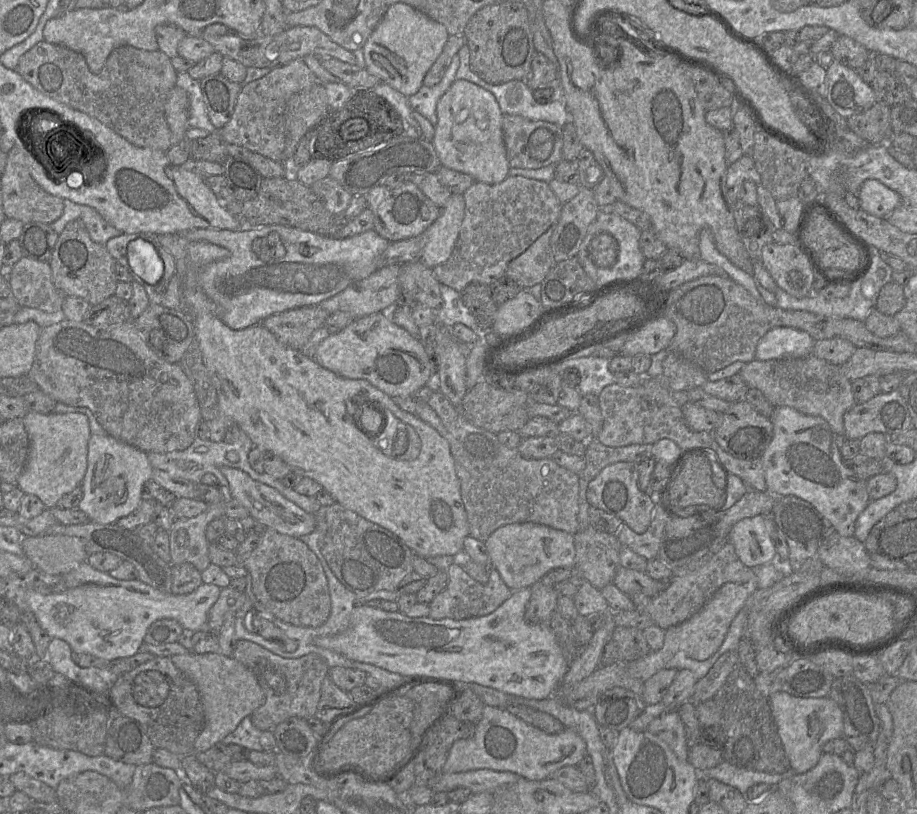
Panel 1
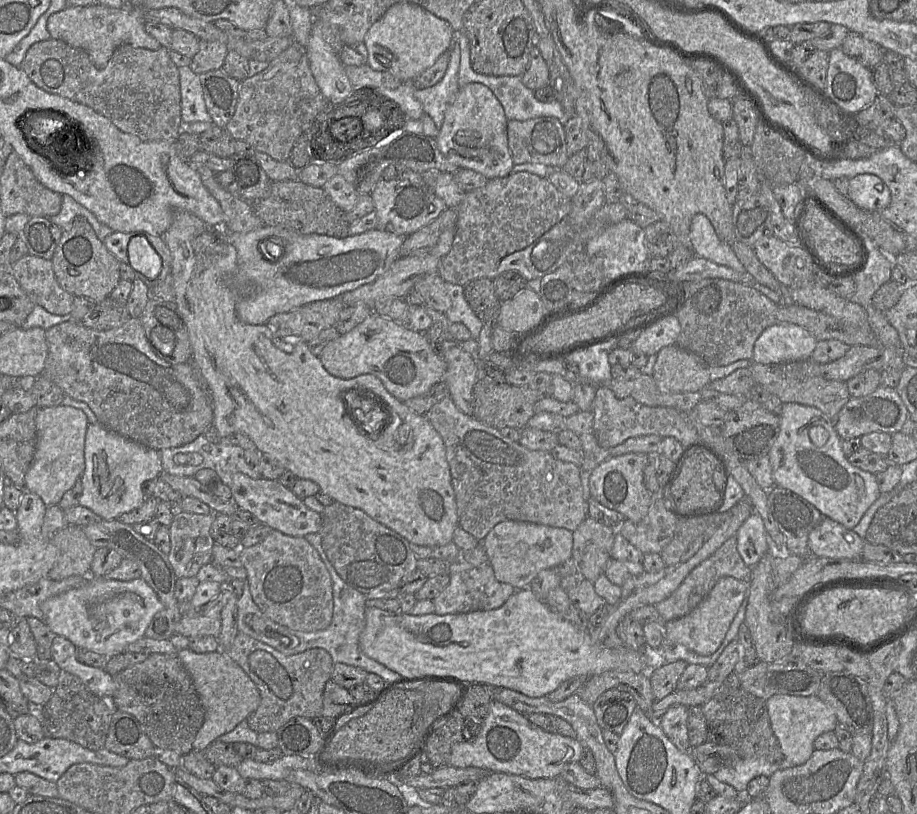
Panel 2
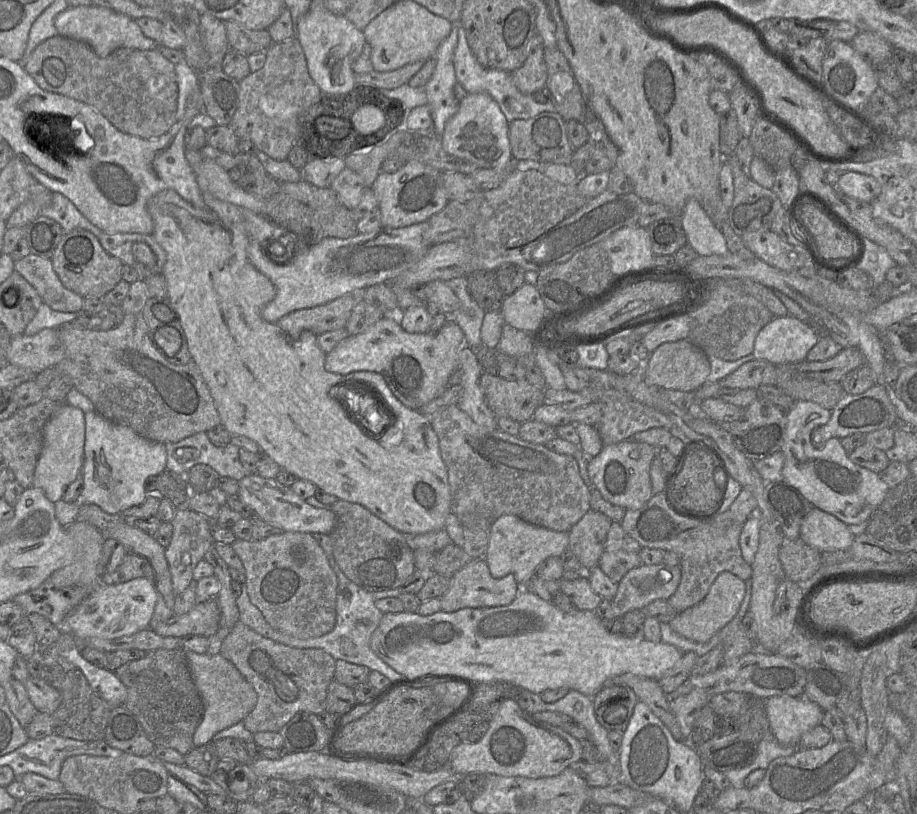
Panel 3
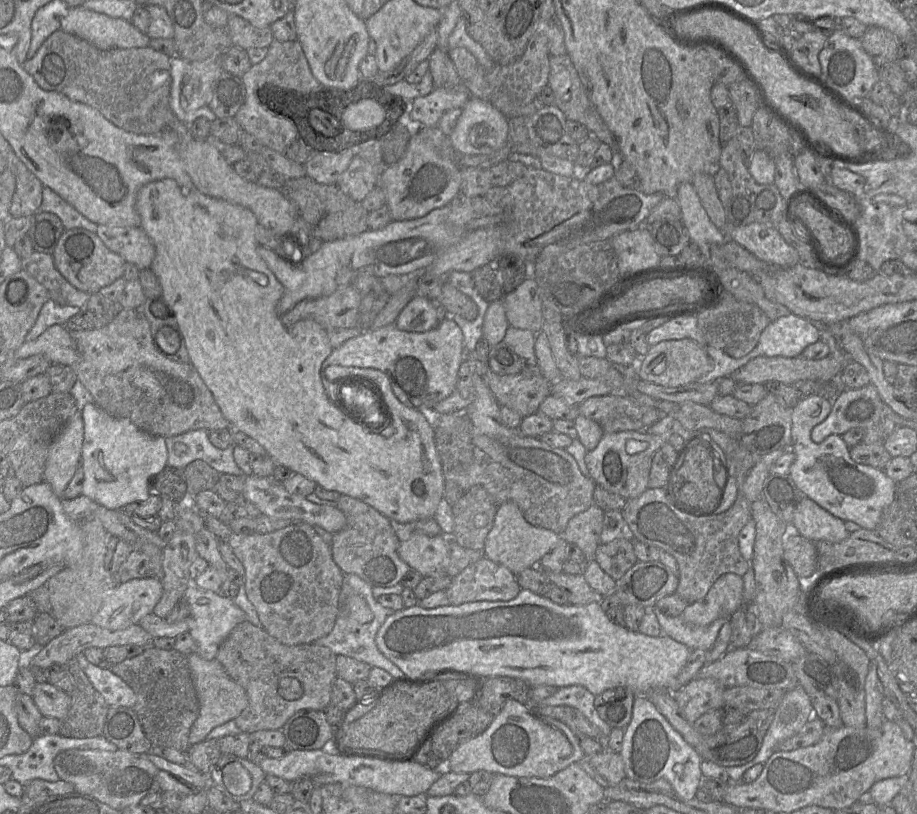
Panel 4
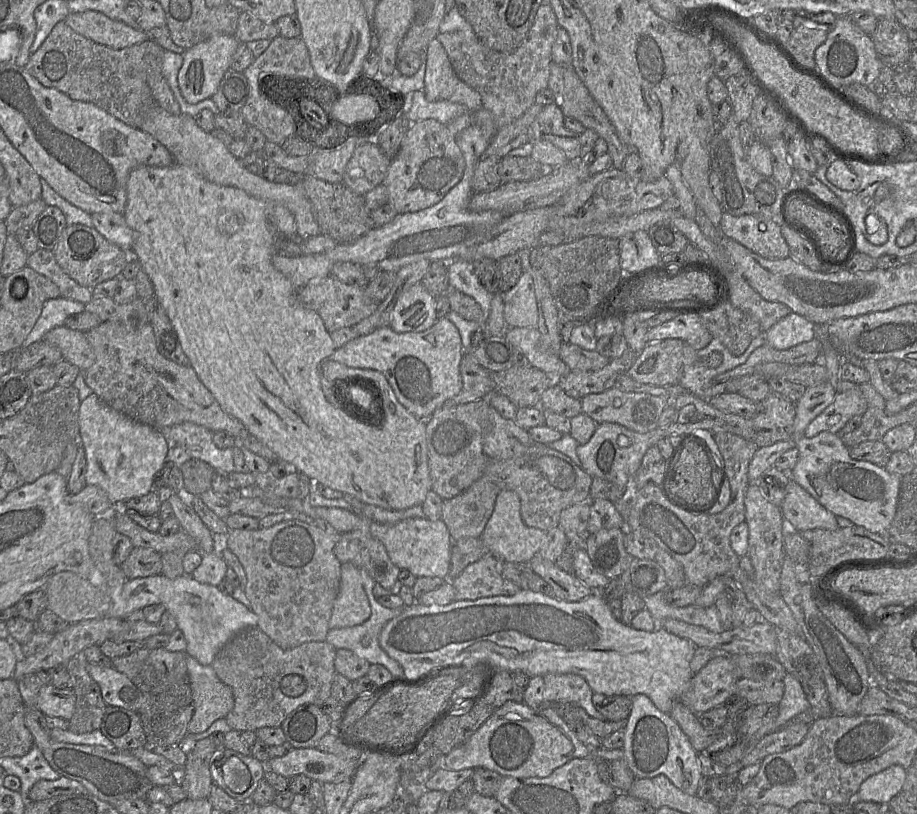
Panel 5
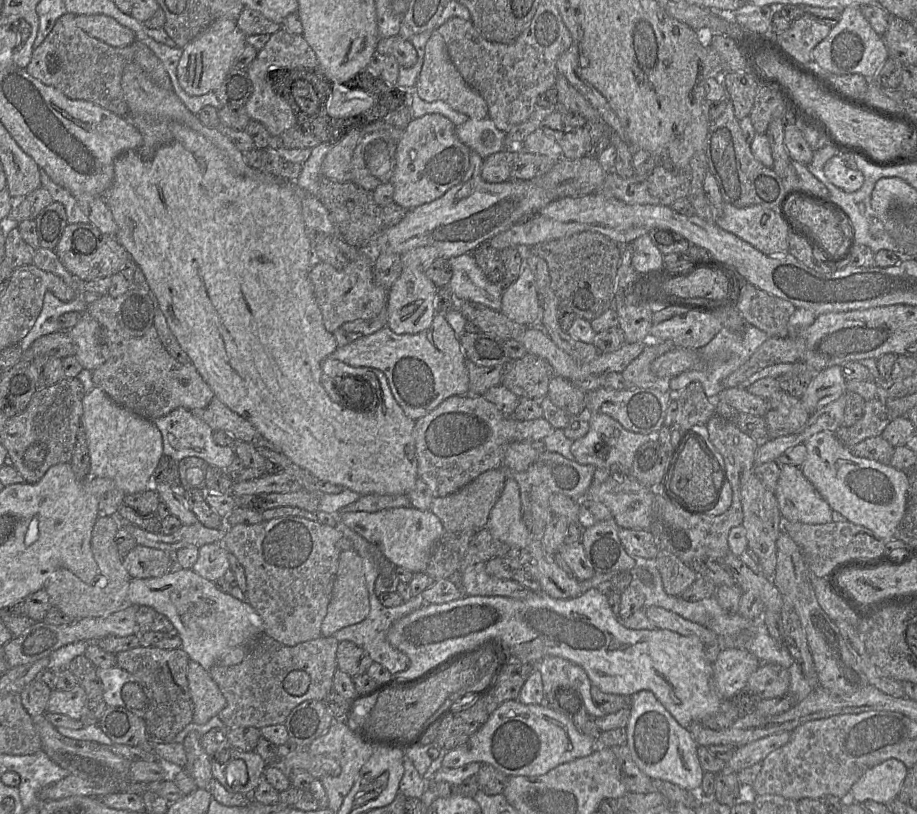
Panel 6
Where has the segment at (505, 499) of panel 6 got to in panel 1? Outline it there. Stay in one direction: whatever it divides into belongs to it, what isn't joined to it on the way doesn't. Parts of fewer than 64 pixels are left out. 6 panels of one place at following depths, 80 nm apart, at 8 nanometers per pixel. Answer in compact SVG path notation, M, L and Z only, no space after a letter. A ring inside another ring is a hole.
M524 522L504 525L496 529L484 543L491 567L499 572L512 591L531 588L554 569L575 567L574 535L543 524Z

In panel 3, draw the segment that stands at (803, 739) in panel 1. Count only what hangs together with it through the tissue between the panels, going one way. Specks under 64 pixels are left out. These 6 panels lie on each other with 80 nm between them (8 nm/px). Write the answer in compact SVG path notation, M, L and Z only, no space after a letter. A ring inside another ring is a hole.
M772 696L765 699L770 731L782 745L798 745L801 736L821 725L824 711L805 697Z

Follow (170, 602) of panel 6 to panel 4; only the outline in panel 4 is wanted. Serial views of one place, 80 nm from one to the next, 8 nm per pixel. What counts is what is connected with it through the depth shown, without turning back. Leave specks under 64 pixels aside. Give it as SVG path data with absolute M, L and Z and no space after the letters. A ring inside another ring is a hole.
M208 566L206 570L189 585L183 598L189 605L189 633L196 643L196 653L206 660L215 659L220 645L229 633L240 623L247 621L246 613L232 599L220 593L222 579L218 571ZM154 576L131 579L124 583L119 583L104 599L100 610L92 618L91 623L111 631L123 630L131 625L139 624L139 621L144 616L153 612L162 595L162 581Z

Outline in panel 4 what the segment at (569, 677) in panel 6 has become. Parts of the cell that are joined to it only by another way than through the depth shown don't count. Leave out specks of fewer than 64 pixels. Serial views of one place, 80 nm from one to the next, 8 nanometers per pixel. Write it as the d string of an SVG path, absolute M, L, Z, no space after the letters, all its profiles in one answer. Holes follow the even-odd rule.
M580 685L561 687L556 692L540 702L529 703L530 708L544 706L569 706L580 711L589 722L595 725L607 742L612 728L604 722L594 707L595 696Z

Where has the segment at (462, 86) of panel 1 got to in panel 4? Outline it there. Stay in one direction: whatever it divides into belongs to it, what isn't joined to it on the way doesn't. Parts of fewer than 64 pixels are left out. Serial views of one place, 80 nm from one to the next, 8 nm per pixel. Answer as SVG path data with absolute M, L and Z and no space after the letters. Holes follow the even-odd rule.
M470 96L449 136L457 153L491 154L508 141L509 120L490 102Z

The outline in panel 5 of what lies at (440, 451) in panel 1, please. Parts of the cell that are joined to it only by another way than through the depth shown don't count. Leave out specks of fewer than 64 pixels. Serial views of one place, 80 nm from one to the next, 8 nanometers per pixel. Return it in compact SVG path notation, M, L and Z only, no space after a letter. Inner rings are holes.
M177 163L165 167L139 166L133 169L127 179L126 195L126 204L122 214L133 233L130 255L138 261L141 269L151 280L154 287L154 297L158 299L167 313L182 349L190 360L189 365L213 394L220 407L226 413L241 421L251 435L269 447L275 453L277 461L288 464L292 470L306 475L314 482L319 482L329 488L353 496L362 503L387 510L404 510L413 506L421 506L427 493L432 490L426 443L426 420L414 417L399 403L387 379L379 371L351 368L332 360L325 361L336 349L331 334L325 328L322 318L314 310L306 308L299 302L298 291L293 287L291 281L278 271L272 263L275 254L285 257L302 256L304 239L301 237L286 237L274 230L268 222L266 203L263 200L247 194L242 189L210 182L194 169ZM321 375L330 381L363 380L363 382L369 382L371 387L374 385L375 391L377 391L378 409L381 405L383 413L379 426L363 423L348 415L343 409L332 405L323 393Z

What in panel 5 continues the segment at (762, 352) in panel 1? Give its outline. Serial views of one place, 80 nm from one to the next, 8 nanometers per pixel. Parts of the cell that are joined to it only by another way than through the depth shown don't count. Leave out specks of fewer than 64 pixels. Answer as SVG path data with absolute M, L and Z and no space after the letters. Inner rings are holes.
M791 312L764 333L766 343L777 350L786 350L819 335L819 328L803 316Z

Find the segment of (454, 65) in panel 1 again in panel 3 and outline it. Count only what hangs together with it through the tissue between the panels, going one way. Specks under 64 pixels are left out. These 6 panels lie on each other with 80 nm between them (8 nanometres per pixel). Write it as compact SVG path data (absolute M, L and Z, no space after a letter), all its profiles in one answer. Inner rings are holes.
M460 20L451 23L449 36L439 45L434 59L436 67L434 73L425 86L430 113L434 122L434 130L441 137L447 121L453 117L459 109L459 100L455 96L456 84L453 54L458 40L458 28Z

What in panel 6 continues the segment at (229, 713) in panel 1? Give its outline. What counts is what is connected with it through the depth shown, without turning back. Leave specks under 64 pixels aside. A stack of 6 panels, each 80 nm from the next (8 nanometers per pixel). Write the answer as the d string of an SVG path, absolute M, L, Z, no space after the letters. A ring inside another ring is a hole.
M191 660L188 663L187 680L194 705L192 722L205 724L225 708L226 699L209 672Z

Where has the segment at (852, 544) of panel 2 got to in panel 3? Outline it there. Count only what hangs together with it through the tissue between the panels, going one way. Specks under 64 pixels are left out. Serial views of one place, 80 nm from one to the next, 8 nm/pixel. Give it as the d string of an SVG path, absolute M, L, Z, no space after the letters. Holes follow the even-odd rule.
M813 507L801 523L799 537L822 553L847 550L852 545L855 535L844 522Z

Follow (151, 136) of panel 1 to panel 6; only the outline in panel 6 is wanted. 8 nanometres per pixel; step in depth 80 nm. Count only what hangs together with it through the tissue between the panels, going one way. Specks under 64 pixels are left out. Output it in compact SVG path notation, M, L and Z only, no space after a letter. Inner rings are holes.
M67 12L56 20L51 32L33 50L26 71L70 99L87 100L116 115L128 117L130 112L122 92L121 80L125 66L134 60L133 46L113 47L88 35L77 26L75 16Z

